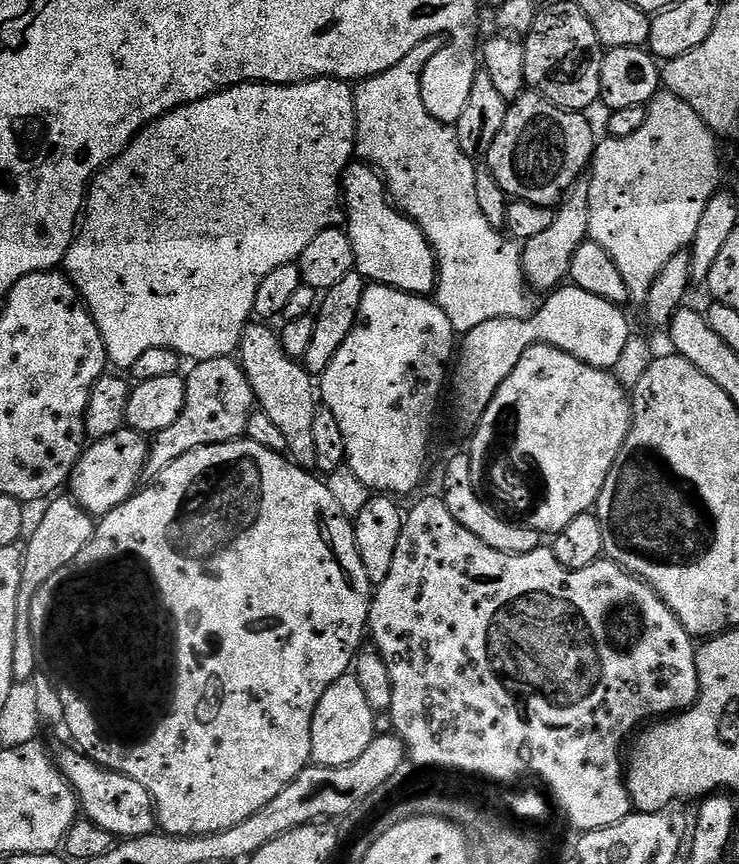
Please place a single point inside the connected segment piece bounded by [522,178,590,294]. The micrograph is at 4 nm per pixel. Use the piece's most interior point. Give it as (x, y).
(547, 257)

